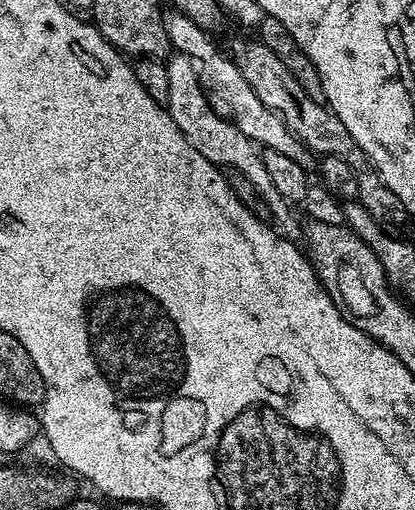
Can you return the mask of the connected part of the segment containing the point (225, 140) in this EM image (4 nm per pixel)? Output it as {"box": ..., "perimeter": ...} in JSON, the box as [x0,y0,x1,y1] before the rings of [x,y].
{"box":[165,54,301,241],"perimeter":[[[172,54],[166,60],[165,66],[169,73],[169,101],[165,106],[167,112],[173,117],[173,121],[177,121],[177,129],[185,133],[189,145],[193,145],[193,149],[197,149],[201,157],[205,157],[216,167],[220,169],[232,167],[240,170],[245,177],[249,177],[257,193],[265,199],[265,204],[269,205],[271,219],[279,234],[292,241],[298,240],[301,235],[301,223],[299,227],[298,217],[291,212],[294,211],[292,204],[286,203],[281,193],[277,193],[277,189],[273,186],[273,180],[269,178],[269,173],[263,164],[260,148],[249,137],[245,137],[245,133],[241,133],[237,125],[218,115],[209,105],[199,84],[197,69],[187,55]]]}

